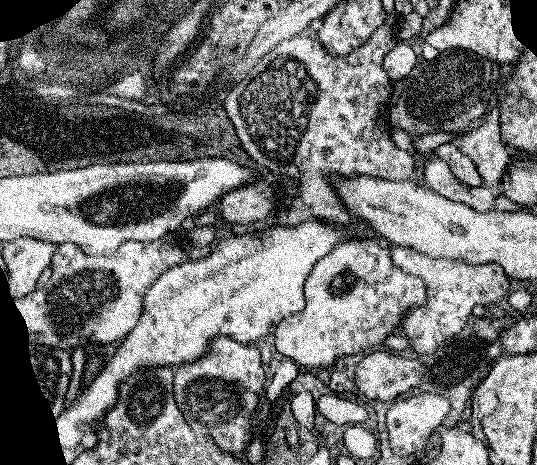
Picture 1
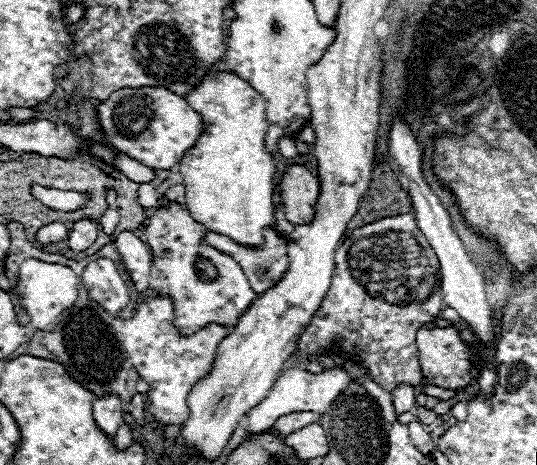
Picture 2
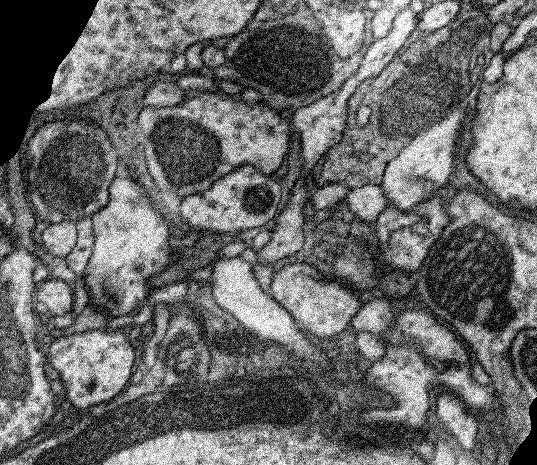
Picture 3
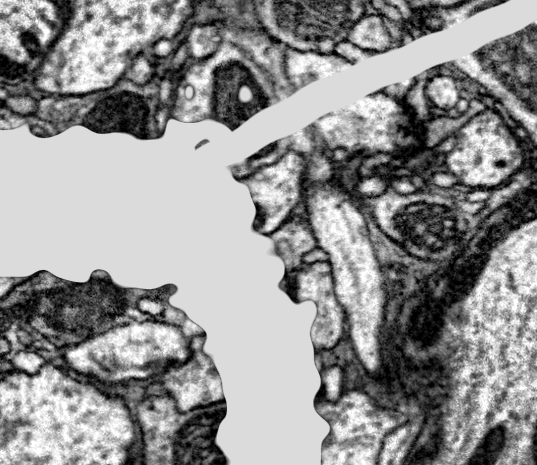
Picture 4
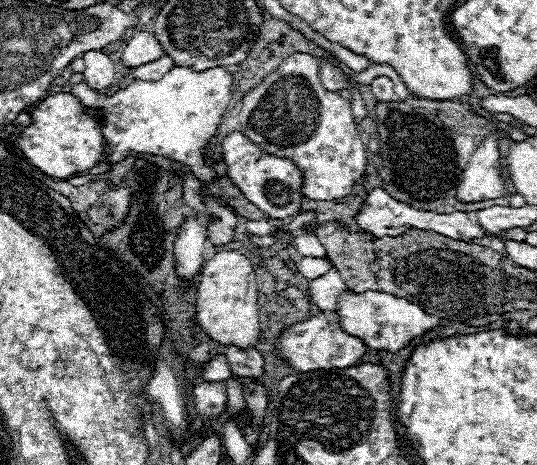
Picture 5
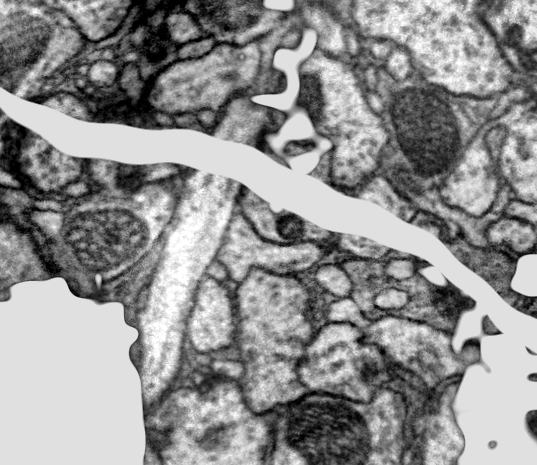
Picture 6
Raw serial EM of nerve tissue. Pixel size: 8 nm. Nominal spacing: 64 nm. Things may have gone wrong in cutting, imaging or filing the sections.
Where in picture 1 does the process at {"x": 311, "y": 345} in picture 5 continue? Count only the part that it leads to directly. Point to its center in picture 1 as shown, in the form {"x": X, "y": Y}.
{"x": 214, "y": 394}

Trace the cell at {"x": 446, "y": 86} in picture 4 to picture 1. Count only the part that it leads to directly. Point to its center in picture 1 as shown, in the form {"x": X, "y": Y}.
{"x": 397, "y": 63}

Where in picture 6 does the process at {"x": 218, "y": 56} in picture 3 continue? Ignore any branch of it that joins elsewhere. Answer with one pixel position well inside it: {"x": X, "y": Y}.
{"x": 399, "y": 63}

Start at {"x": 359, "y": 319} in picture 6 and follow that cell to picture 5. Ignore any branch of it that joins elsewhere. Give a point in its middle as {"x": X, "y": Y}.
{"x": 326, "y": 292}

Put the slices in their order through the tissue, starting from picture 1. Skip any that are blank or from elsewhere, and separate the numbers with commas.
1, 2, 6, 4, 3, 5

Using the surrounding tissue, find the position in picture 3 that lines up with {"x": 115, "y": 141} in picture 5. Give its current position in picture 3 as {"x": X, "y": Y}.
{"x": 123, "y": 317}

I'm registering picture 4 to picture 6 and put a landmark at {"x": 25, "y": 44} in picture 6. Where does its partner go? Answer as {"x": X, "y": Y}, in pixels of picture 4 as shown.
{"x": 517, "y": 60}

